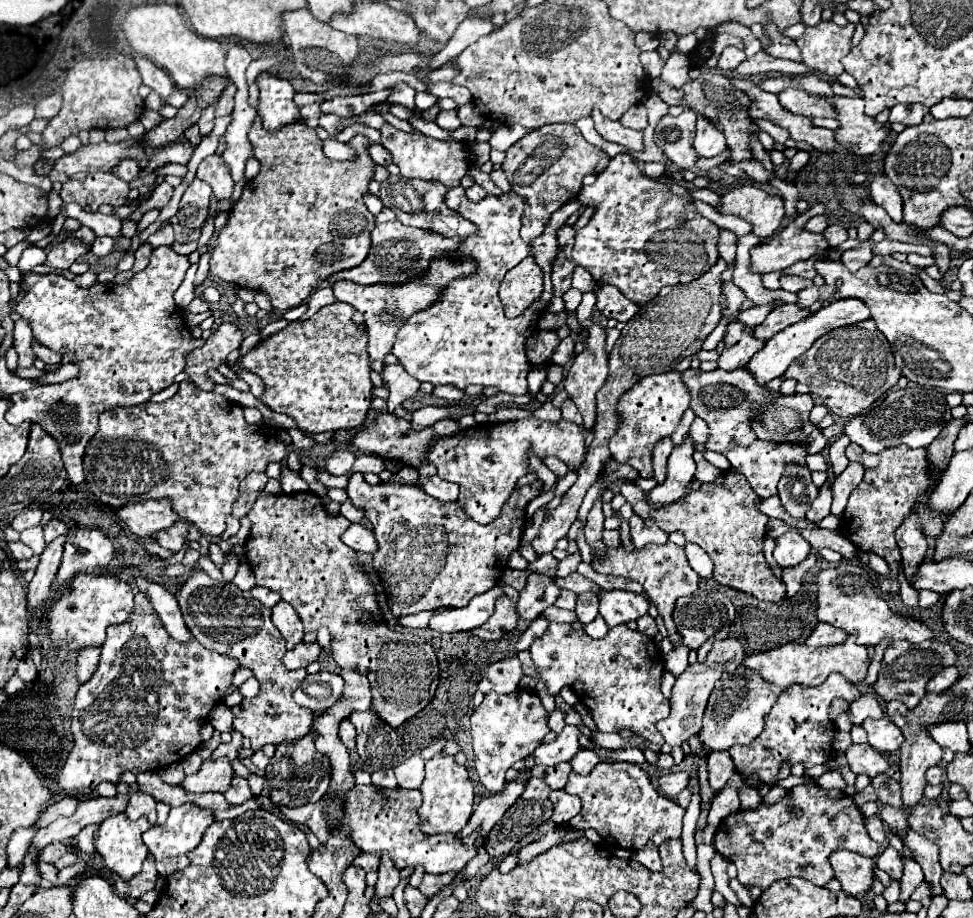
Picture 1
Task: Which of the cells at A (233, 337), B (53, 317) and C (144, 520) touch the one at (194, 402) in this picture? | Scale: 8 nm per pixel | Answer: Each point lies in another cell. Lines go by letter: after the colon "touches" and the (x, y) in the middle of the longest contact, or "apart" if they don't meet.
A: touches (199, 387)
B: touches (97, 429)
C: touches (153, 499)

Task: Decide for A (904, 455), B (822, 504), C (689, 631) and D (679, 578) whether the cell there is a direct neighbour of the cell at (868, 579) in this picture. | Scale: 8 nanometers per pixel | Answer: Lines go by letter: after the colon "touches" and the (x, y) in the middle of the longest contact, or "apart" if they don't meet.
A: touches (878, 584)
B: apart
C: touches (815, 601)
D: apart

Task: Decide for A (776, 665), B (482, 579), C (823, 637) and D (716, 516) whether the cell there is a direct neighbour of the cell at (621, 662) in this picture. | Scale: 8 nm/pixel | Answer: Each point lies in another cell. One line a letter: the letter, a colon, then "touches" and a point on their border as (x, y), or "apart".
A: apart
B: apart
C: apart
D: apart

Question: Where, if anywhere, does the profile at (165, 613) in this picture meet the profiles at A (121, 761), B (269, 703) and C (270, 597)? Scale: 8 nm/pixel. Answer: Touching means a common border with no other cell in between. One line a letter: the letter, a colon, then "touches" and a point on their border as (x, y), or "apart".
A: touches (161, 621)
B: touches (182, 616)
C: apart

